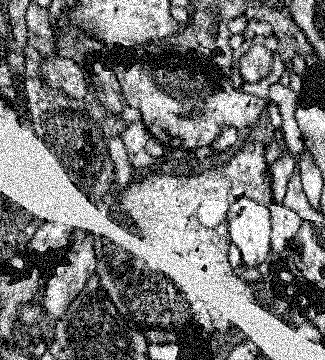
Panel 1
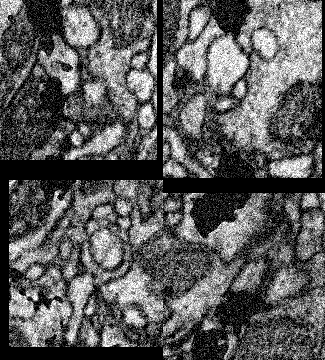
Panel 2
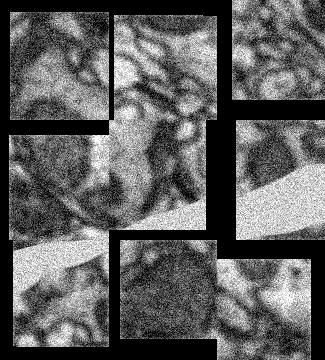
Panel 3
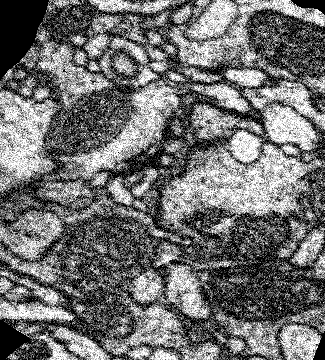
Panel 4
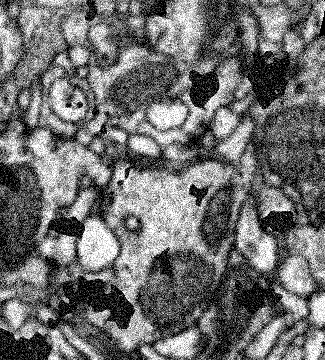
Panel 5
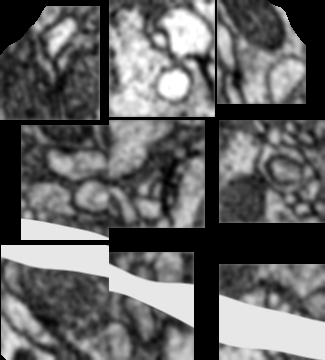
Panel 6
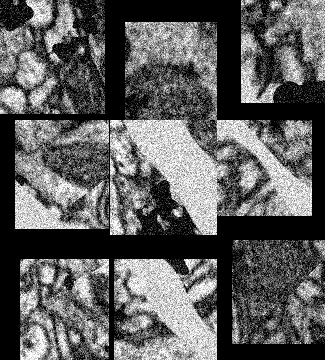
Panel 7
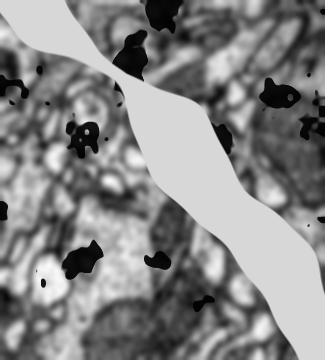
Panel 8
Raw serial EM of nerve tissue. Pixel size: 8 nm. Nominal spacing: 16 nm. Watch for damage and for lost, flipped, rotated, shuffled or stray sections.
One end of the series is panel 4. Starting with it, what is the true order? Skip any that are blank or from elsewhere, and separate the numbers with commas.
4, 6, 1, 2, 3, 8, 5, 7

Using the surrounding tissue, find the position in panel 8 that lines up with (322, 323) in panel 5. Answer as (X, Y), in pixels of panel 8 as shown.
(262, 340)

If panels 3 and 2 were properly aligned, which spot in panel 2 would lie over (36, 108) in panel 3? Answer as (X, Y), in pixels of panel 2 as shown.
(276, 136)

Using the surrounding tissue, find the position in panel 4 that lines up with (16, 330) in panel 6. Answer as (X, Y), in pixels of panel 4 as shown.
(69, 351)

